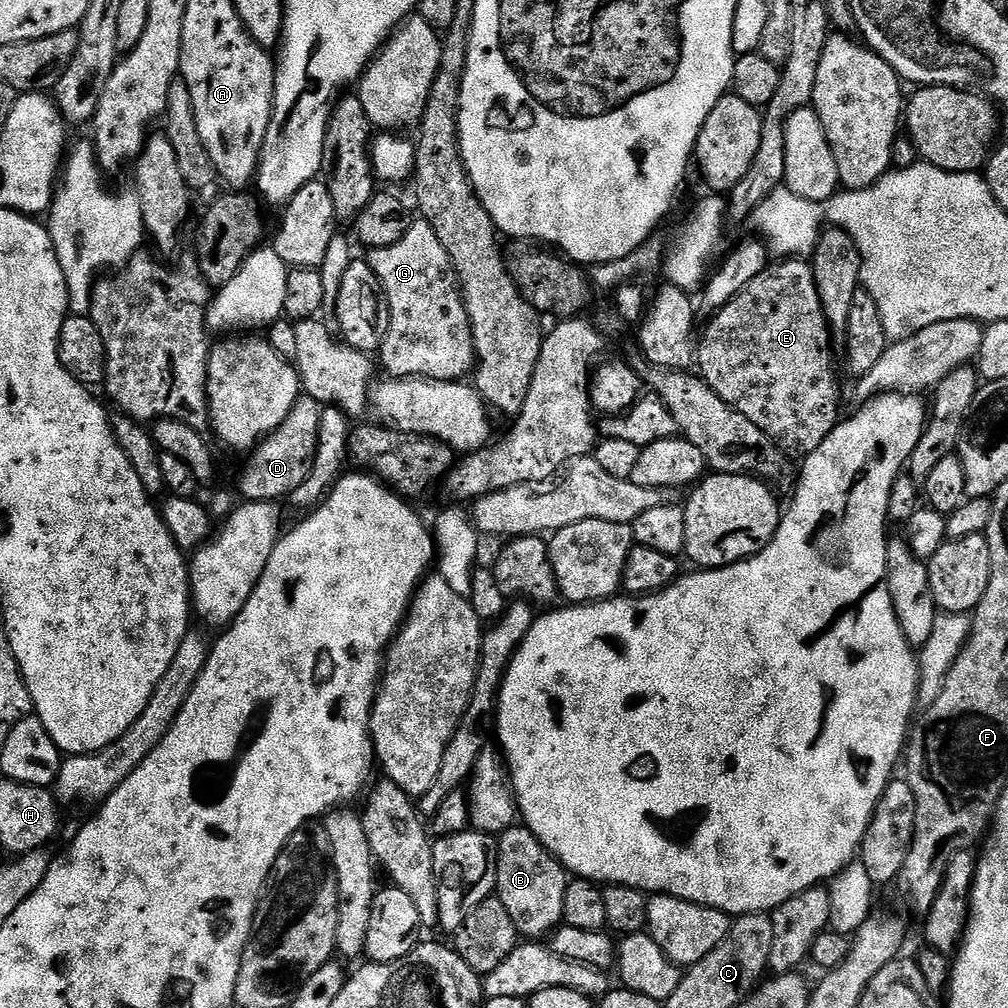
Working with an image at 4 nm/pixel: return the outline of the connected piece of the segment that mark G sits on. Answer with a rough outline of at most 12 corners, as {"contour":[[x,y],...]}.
{"contour":[[413,219],[366,259],[392,378],[459,381],[476,362],[451,260]]}

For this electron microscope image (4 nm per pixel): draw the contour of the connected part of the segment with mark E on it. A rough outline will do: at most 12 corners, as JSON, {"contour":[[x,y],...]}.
{"contour":[[811,263],[711,313],[700,379],[789,457],[836,429]]}

